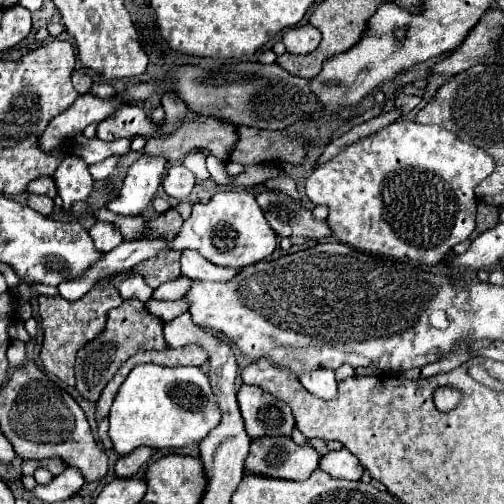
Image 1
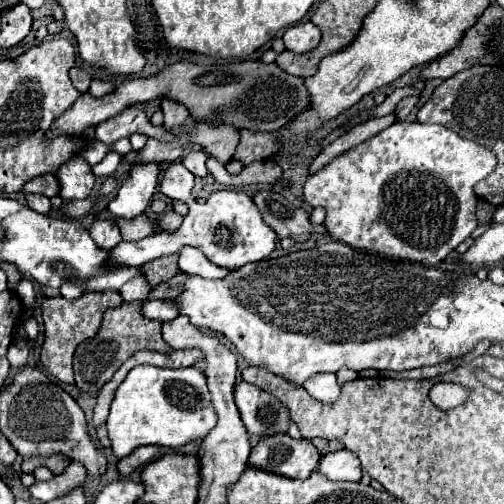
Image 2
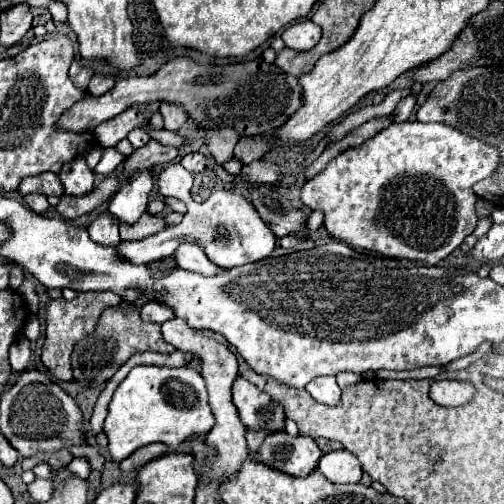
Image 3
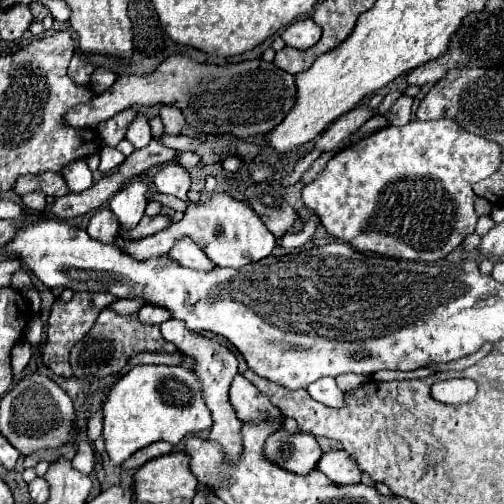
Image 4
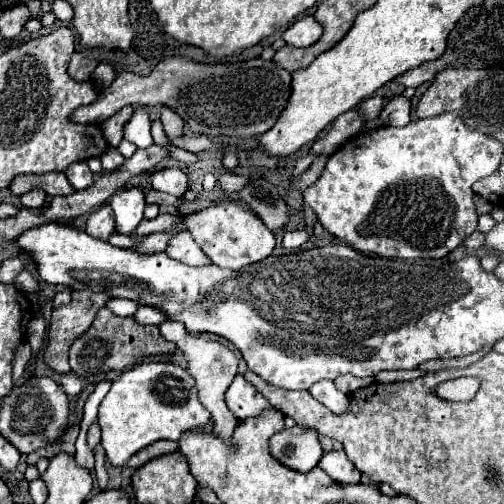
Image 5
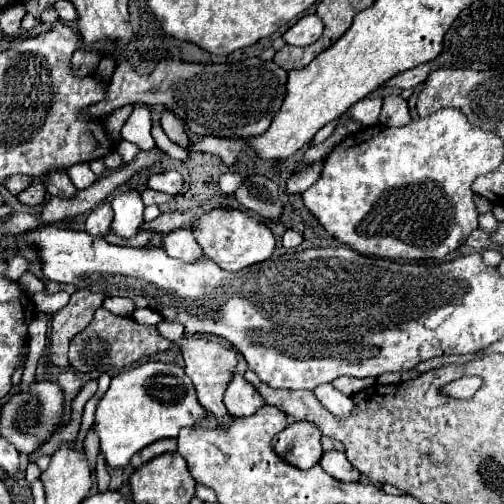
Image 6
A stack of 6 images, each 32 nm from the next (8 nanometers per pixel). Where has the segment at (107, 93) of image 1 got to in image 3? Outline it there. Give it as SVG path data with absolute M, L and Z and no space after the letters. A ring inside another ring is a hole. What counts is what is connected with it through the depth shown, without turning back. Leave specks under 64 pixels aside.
M94 74L88 86L88 92L92 92L92 96L100 96L100 94L106 94L112 86L114 86L114 76Z

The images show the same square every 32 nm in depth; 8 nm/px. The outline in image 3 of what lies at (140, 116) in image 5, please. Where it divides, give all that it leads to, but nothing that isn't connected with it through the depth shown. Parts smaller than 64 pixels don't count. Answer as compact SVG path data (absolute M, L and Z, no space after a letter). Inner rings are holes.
M137 127L132 130L127 139L130 141L134 149L141 148L142 146L146 145L150 140L150 136L147 130L140 130L146 129L145 127Z

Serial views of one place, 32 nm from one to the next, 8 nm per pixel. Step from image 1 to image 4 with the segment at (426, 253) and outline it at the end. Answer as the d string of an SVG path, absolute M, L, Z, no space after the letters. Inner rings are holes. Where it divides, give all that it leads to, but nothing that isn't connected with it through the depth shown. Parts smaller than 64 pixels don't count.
M452 118L440 120L414 120L402 128L386 126L346 148L342 148L318 178L304 186L302 200L316 212L326 232L354 250L376 252L388 258L436 262L446 258L462 244L476 228L478 214L474 212L472 184L488 178L500 166L500 144L484 140L466 132Z

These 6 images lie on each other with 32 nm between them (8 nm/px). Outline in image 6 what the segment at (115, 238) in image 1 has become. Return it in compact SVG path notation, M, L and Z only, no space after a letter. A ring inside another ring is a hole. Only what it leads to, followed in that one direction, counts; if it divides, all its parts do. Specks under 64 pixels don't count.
M102 202L98 204L86 218L86 232L92 234L92 236L100 236L100 234L106 234L110 230L110 222L112 222L112 208L110 208L110 202Z

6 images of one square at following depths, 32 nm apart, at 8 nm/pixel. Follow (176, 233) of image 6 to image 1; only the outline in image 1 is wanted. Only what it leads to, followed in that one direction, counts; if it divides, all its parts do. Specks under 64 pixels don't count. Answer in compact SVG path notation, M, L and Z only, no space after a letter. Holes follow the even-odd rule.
M182 250L180 258L181 274L192 280L214 280L214 282L226 282L230 280L238 268L222 268L216 266L200 255L196 250Z

